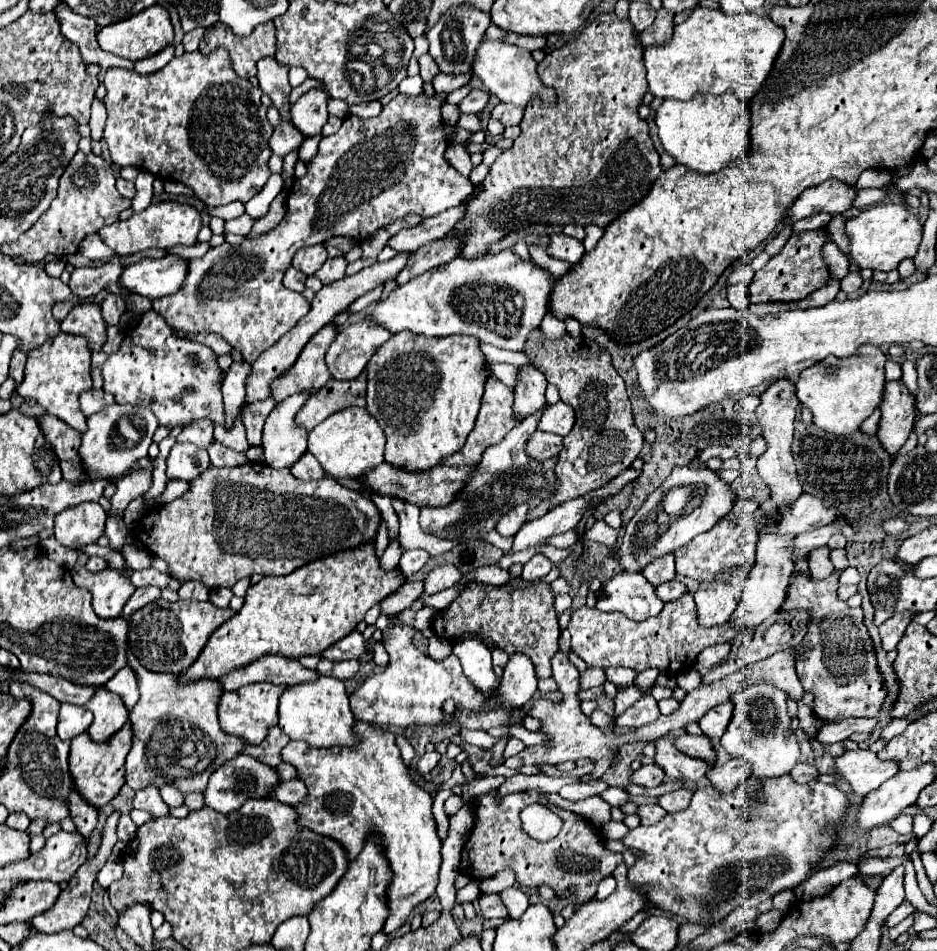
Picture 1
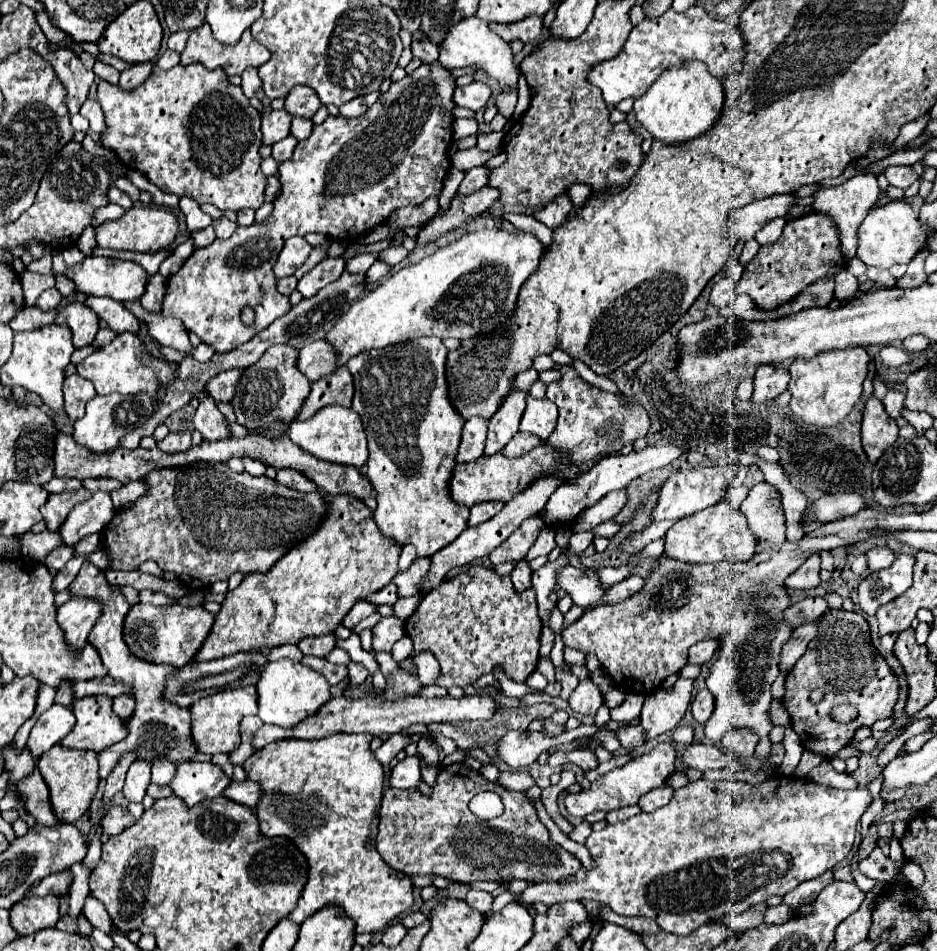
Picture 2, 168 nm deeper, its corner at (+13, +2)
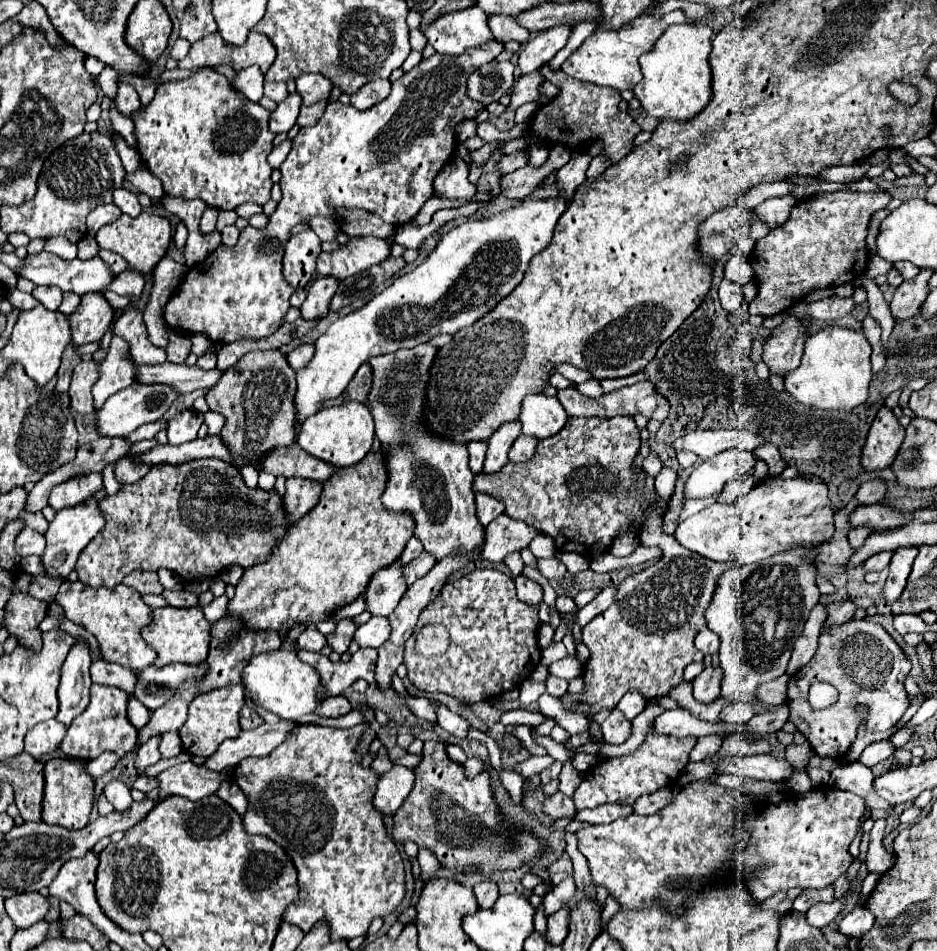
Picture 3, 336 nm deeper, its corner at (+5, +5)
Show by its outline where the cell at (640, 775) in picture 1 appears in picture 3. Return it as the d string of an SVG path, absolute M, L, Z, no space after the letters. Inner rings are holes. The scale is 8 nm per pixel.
M653 730L647 734L645 742L629 756L619 756L619 758L609 758L603 760L601 764L591 766L585 772L585 780L581 786L575 790L573 800L575 808L597 808L601 804L633 804L639 796L655 792L663 786L673 784L685 764L689 762L689 752L693 750L697 738L687 736L687 738L675 738L675 736L659 736L653 734Z

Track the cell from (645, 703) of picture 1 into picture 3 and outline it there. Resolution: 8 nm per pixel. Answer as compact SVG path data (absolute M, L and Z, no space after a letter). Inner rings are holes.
M627 692L627 694L621 698L621 702L617 704L617 708L619 708L629 720L633 720L633 718L637 718L637 716L645 710L645 704L647 704L647 700L645 700L639 692Z

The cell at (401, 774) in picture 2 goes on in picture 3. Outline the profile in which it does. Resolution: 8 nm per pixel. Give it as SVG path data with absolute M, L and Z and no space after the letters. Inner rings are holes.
M395 764L389 772L385 772L377 784L375 806L383 814L395 814L395 810L403 804L405 796L411 792L415 780L415 772L409 766Z

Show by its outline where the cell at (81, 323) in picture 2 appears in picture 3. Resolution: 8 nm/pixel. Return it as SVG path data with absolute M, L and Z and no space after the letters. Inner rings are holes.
M89 294L81 296L79 308L69 316L73 344L89 344L99 342L105 330L113 322L113 308L103 298L103 294Z

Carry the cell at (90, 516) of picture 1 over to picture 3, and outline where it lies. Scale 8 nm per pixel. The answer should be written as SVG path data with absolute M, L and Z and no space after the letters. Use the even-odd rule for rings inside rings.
M89 474L89 476L75 476L73 480L67 480L51 490L49 506L59 512L63 508L77 506L97 494L103 488L101 474Z

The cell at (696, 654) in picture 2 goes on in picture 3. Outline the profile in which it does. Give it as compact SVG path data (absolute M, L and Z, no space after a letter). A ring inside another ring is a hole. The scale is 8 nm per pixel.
M703 628L695 638L695 646L703 654L717 654L719 652L719 636L715 632L711 632L709 628Z

